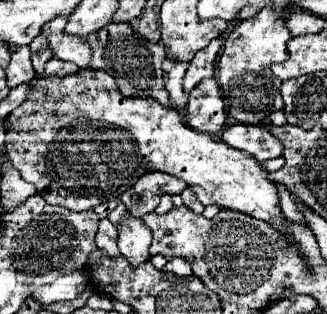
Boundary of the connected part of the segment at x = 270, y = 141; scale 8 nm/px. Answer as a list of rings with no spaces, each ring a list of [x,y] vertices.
[[[236,123],[232,127],[226,127],[220,139],[234,149],[242,149],[254,155],[256,159],[274,159],[282,155],[282,143],[262,125]]]

